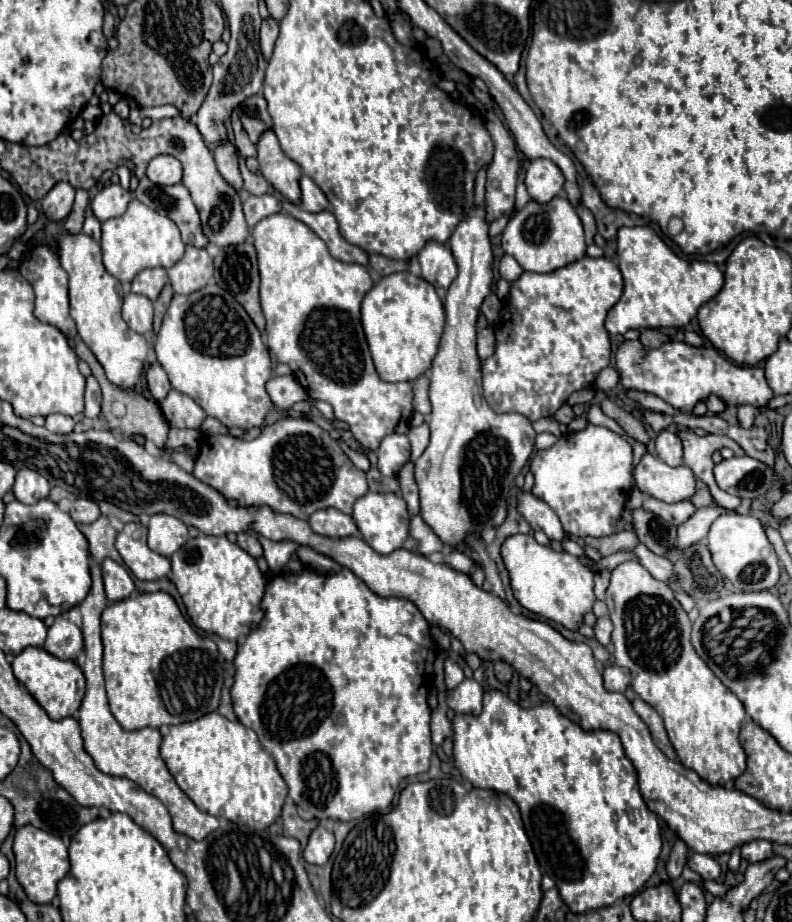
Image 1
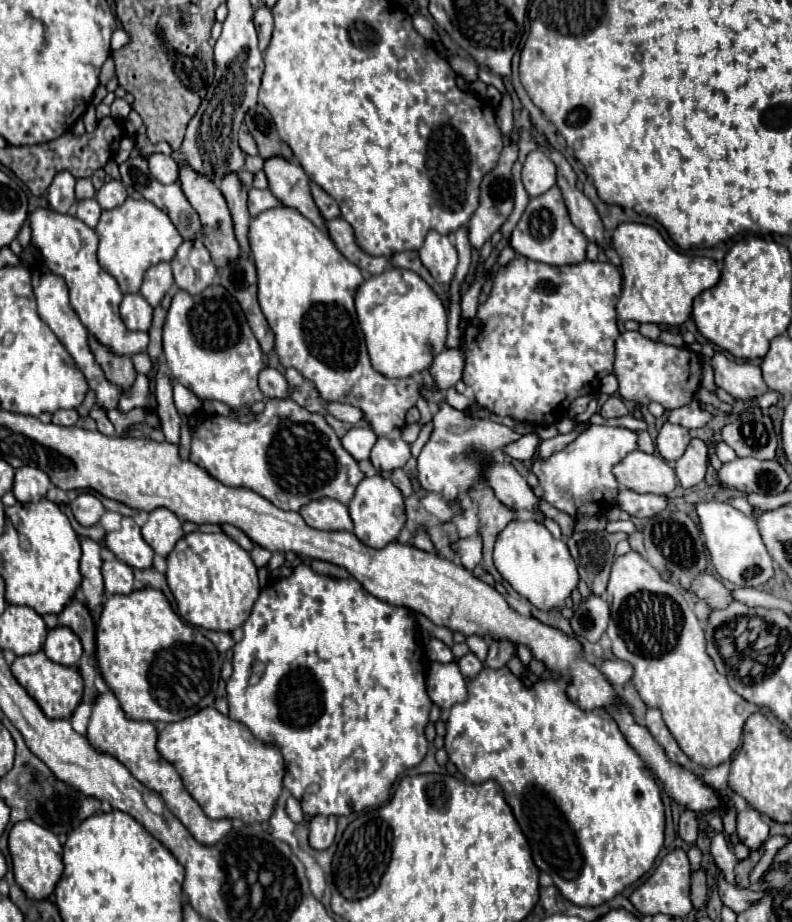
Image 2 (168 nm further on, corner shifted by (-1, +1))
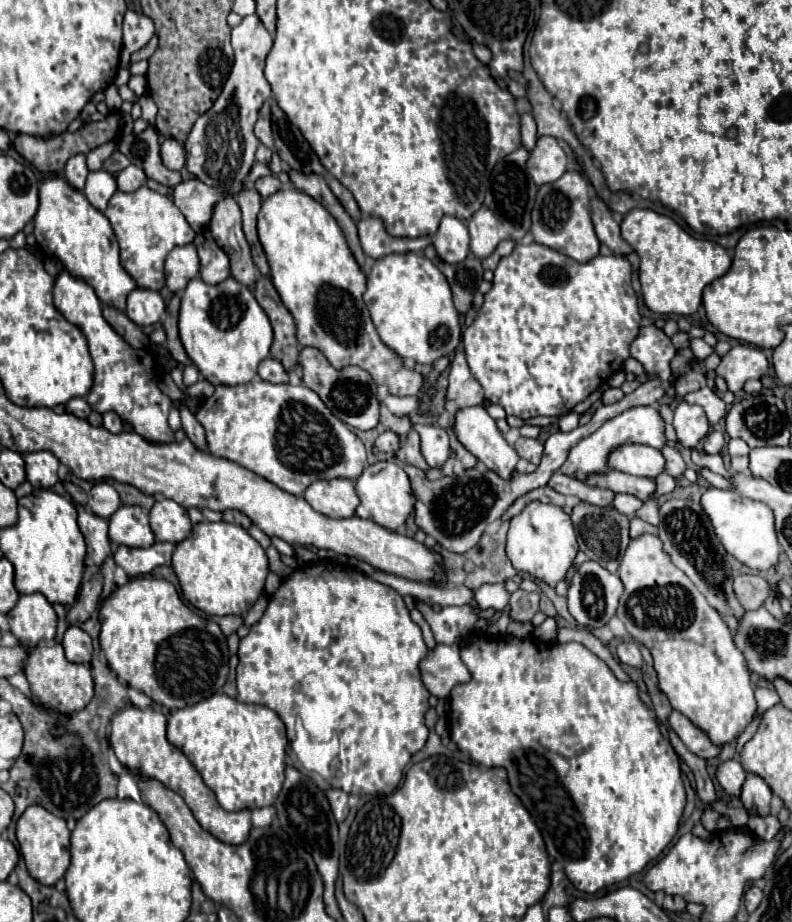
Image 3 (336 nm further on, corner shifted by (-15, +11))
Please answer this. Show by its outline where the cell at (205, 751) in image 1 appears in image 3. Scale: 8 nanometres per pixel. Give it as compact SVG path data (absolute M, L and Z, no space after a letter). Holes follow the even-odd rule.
M212 695L208 701L200 701L196 705L188 705L178 709L168 719L168 741L176 745L198 769L204 783L214 791L218 803L226 811L240 811L240 809L256 809L256 807L270 807L274 805L282 783L284 783L284 769L286 769L286 727L282 719L264 705L248 705L240 703L228 695Z

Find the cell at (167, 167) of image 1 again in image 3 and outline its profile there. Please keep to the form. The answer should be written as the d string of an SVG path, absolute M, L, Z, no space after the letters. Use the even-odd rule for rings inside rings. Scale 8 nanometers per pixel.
M164 139L162 147L160 147L160 155L162 161L168 169L172 171L180 171L186 163L186 153L184 153L184 145L178 143L176 139Z

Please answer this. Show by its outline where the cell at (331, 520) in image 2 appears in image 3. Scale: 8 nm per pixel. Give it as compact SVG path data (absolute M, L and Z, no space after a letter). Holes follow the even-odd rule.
M330 479L314 481L306 491L304 499L322 515L330 519L348 519L354 517L360 499L356 495L354 483L348 479Z

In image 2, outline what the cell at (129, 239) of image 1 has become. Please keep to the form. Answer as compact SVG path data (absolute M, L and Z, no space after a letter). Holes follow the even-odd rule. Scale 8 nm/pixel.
M128 197L120 207L102 211L100 221L96 225L96 235L100 237L98 261L104 271L108 271L120 285L122 293L138 293L142 285L142 275L154 263L170 261L184 241L182 235L172 225L170 217L154 207L154 203L146 199Z

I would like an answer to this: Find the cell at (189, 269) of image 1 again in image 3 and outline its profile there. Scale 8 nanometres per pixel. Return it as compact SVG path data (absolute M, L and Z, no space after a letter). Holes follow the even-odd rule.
M204 231L204 233L196 235L194 245L196 245L198 257L200 257L200 277L208 285L218 285L220 281L224 281L230 275L228 257L218 247L218 243L212 237L212 233Z

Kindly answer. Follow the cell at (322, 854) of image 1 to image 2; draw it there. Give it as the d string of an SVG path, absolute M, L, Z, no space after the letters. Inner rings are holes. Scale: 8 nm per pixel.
M314 815L310 817L310 845L318 851L328 849L336 835L336 817L334 815Z

